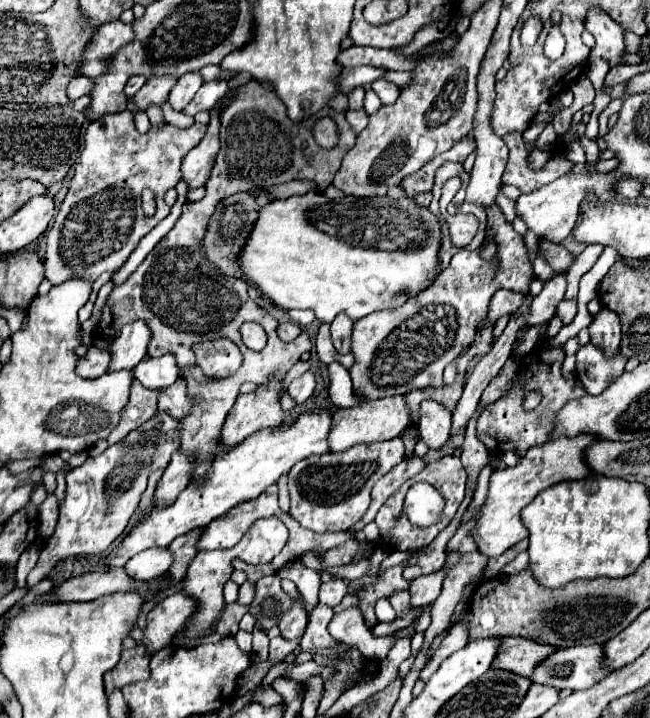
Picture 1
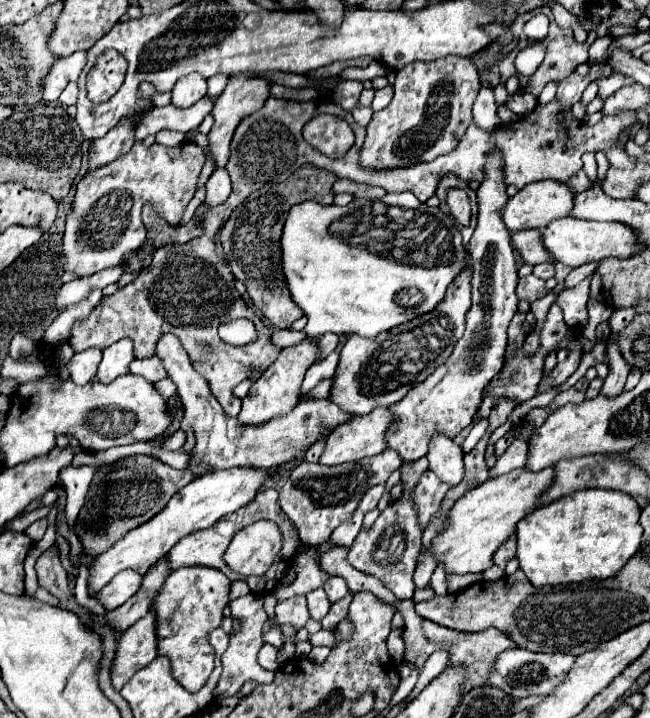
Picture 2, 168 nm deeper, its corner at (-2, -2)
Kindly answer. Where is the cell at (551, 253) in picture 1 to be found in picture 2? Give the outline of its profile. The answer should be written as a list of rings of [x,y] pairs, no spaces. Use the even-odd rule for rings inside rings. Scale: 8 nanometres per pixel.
[[[520,230],[512,234],[512,244],[520,252],[522,260],[526,264],[540,264],[540,262],[552,262],[546,252],[542,252],[542,238],[540,230]]]

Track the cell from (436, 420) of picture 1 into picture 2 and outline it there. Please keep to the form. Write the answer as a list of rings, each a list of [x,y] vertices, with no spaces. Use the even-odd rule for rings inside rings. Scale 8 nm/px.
[[[434,436],[430,440],[430,452],[428,452],[430,470],[448,486],[458,486],[464,478],[464,452],[462,448],[450,440],[448,436]]]

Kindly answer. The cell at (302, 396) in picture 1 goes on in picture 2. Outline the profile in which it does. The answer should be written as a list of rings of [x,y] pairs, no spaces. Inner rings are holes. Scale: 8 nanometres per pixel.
[[[334,350],[334,352],[330,352],[324,360],[312,364],[312,366],[308,368],[308,372],[306,372],[306,378],[304,378],[304,382],[302,382],[302,390],[300,390],[300,392],[306,394],[306,392],[310,392],[320,380],[332,378],[332,376],[334,376],[334,370],[336,370],[336,364],[338,364],[338,356],[340,356],[340,352]]]

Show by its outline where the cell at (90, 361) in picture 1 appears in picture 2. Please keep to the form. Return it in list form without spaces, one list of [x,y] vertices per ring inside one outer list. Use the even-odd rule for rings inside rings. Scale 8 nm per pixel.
[[[88,348],[84,352],[74,354],[66,364],[66,368],[70,372],[70,380],[80,386],[92,382],[94,372],[98,370],[100,358],[102,358],[102,350],[98,350],[98,348]]]

